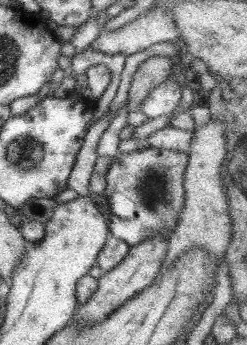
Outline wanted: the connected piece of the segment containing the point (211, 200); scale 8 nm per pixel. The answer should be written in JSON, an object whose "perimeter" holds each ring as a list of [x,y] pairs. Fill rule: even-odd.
{"perimeter":[[[210,117],[210,120],[193,131],[193,138],[189,144],[188,162],[183,172],[182,186],[184,187],[184,200],[182,210],[177,214],[176,226],[168,234],[168,248],[163,258],[159,276],[176,260],[178,255],[191,248],[203,248],[208,254],[219,257],[230,244],[231,220],[228,216],[228,203],[219,173],[221,162],[226,154],[225,125]]]}

